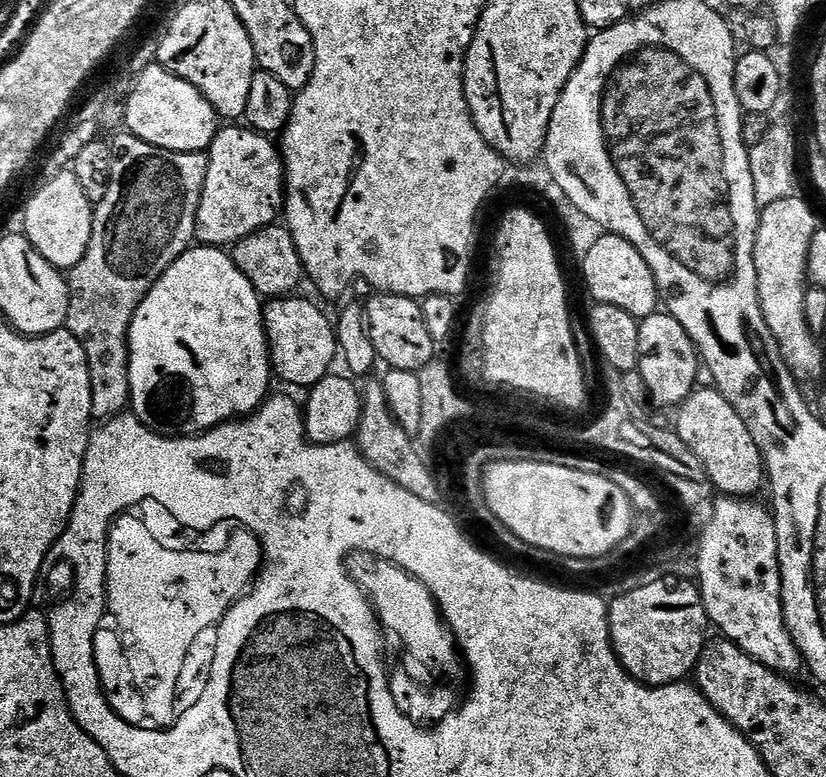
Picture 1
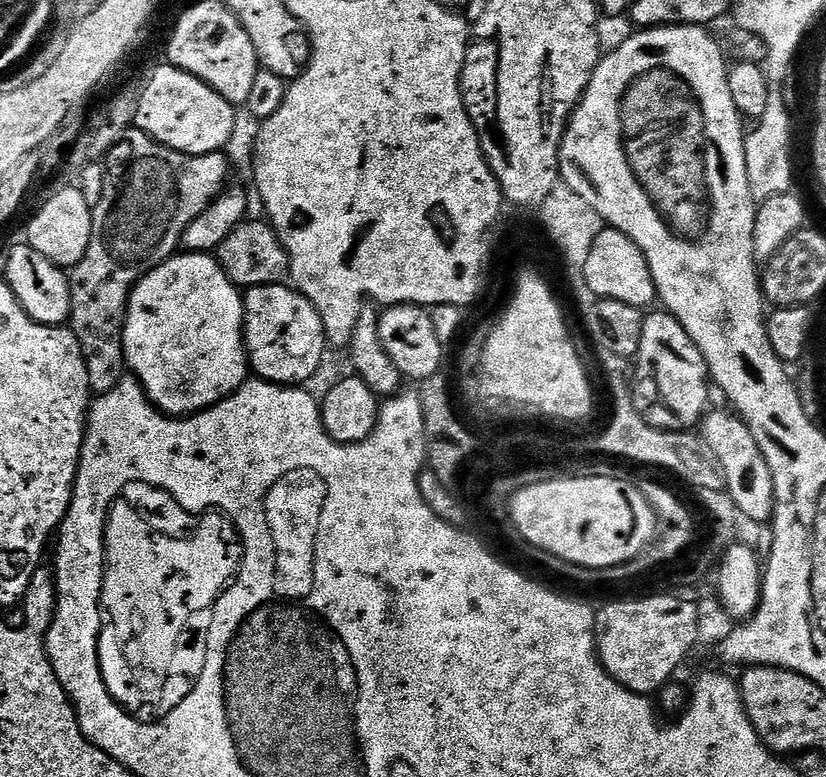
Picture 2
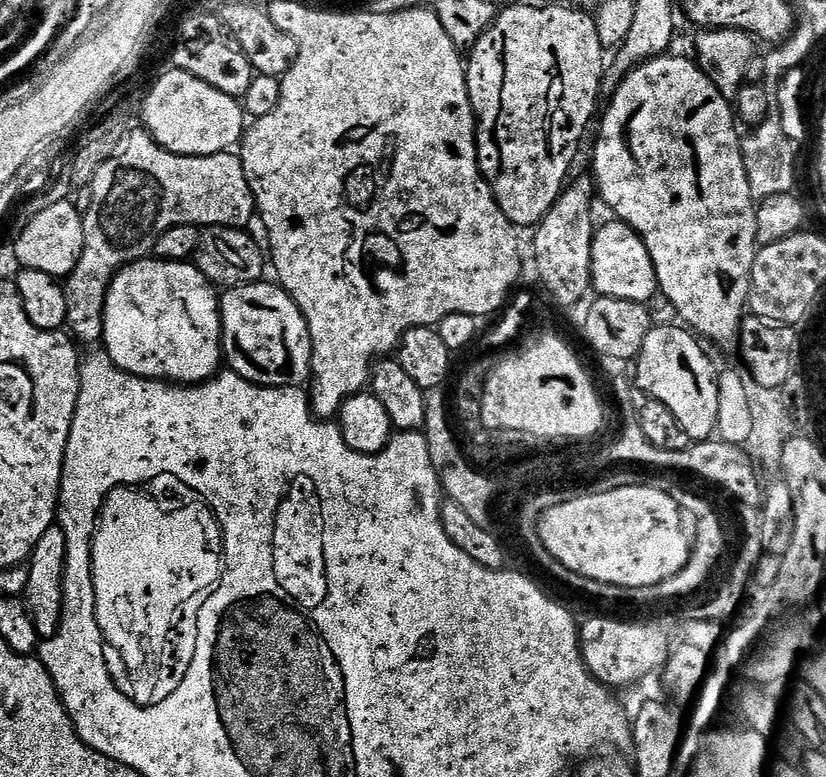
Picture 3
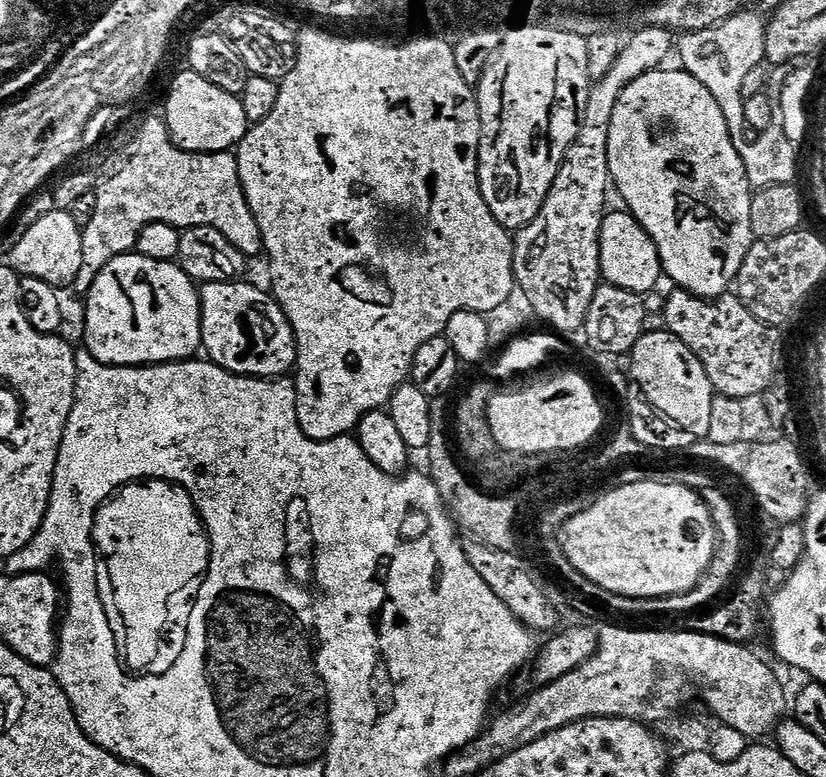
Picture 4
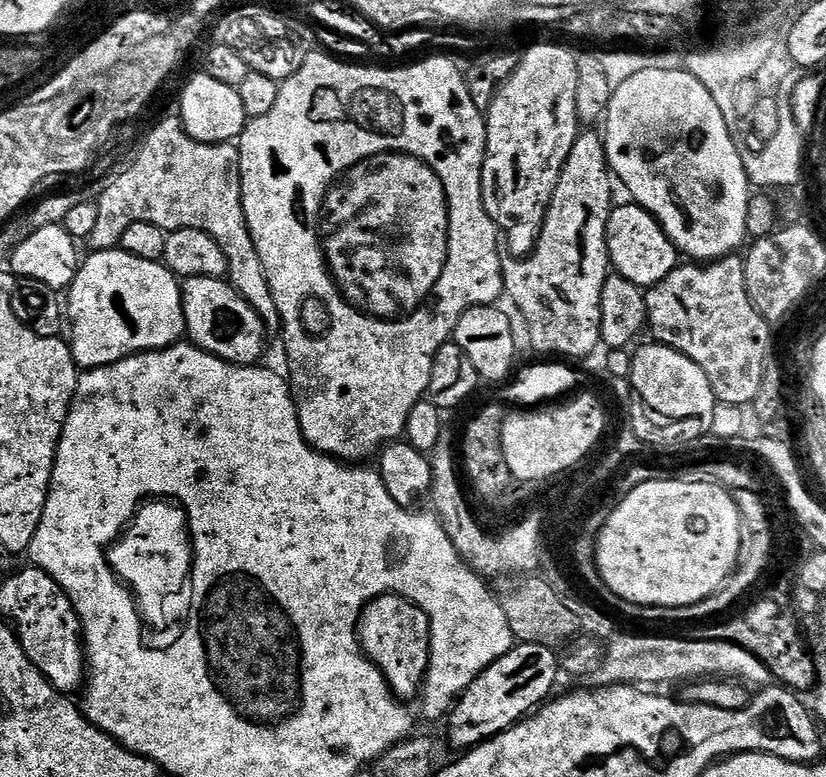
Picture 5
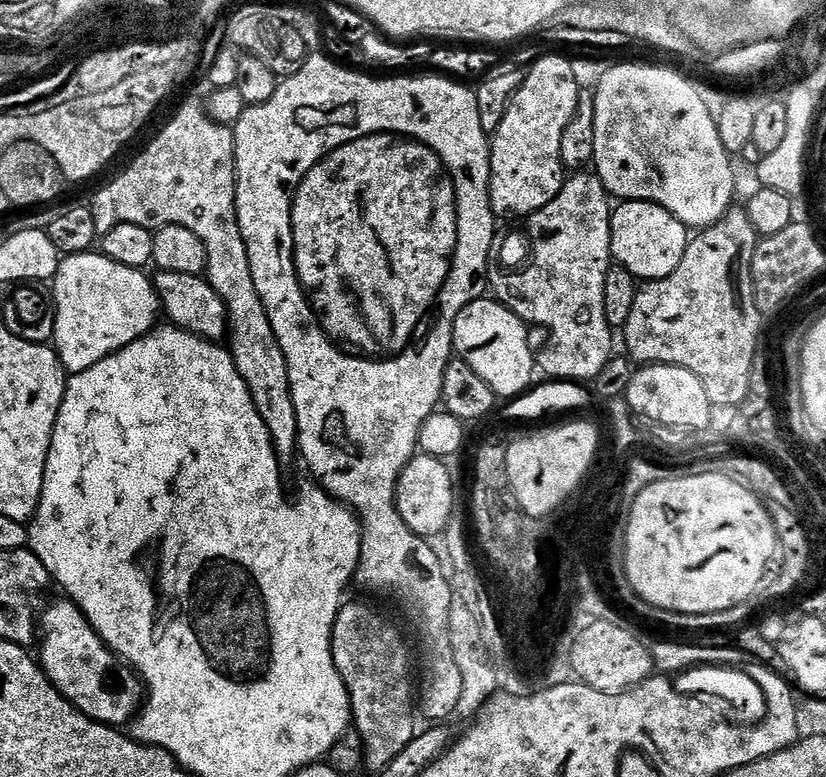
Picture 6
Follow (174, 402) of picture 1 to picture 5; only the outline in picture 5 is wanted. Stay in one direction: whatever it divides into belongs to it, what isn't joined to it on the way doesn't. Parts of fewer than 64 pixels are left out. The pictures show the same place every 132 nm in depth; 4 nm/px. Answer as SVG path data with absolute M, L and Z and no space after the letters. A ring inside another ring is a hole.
M119 247L109 252L93 251L91 255L76 269L74 282L66 290L66 320L70 332L72 328L70 347L81 369L104 368L138 352L157 352L160 348L169 348L185 335L182 284L163 262L134 258L134 254L121 252Z

